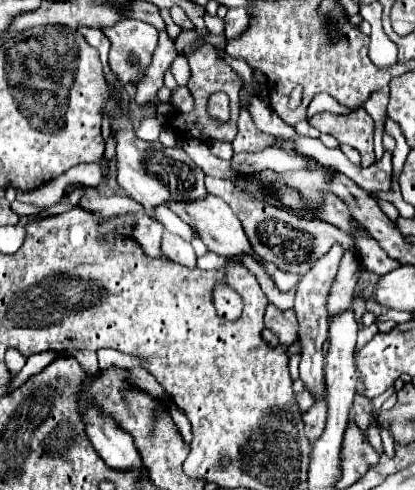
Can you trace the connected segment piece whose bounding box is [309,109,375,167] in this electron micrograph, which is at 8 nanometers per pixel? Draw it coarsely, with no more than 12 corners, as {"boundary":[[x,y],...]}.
{"boundary":[[361,109],[347,115],[315,113],[315,129],[375,161],[373,119]]}

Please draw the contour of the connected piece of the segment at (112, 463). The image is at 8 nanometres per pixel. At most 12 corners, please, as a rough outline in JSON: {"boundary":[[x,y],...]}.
{"boundary":[[95,407],[85,411],[87,435],[115,471],[141,471],[129,433]]}

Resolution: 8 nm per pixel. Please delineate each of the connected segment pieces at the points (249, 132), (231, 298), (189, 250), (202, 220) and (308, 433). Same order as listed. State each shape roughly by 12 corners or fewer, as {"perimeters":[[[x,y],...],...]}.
{"perimeters":[[[241,89],[239,133],[233,151],[261,151],[273,143],[271,135],[253,125],[245,109],[245,97],[253,89]],[[229,287],[213,289],[217,313],[237,319],[243,311],[241,295]],[[167,231],[163,253],[171,261],[197,269],[191,243]],[[223,199],[169,201],[219,255],[253,255],[241,221]],[[325,401],[305,415],[305,437],[313,445],[325,427]]]}

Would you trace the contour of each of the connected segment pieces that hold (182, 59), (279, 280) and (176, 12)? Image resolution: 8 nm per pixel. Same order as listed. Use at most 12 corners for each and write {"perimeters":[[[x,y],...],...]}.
{"perimeters":[[[177,55],[171,73],[179,85],[191,75],[187,55]],[[273,269],[273,281],[283,291],[297,283],[295,275]],[[171,7],[171,17],[181,29],[193,29],[181,7]]]}

